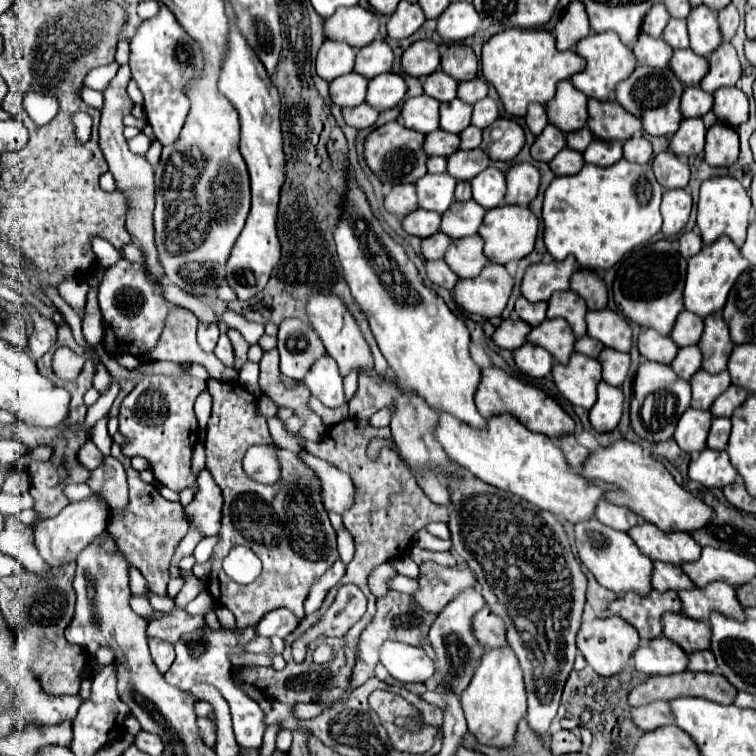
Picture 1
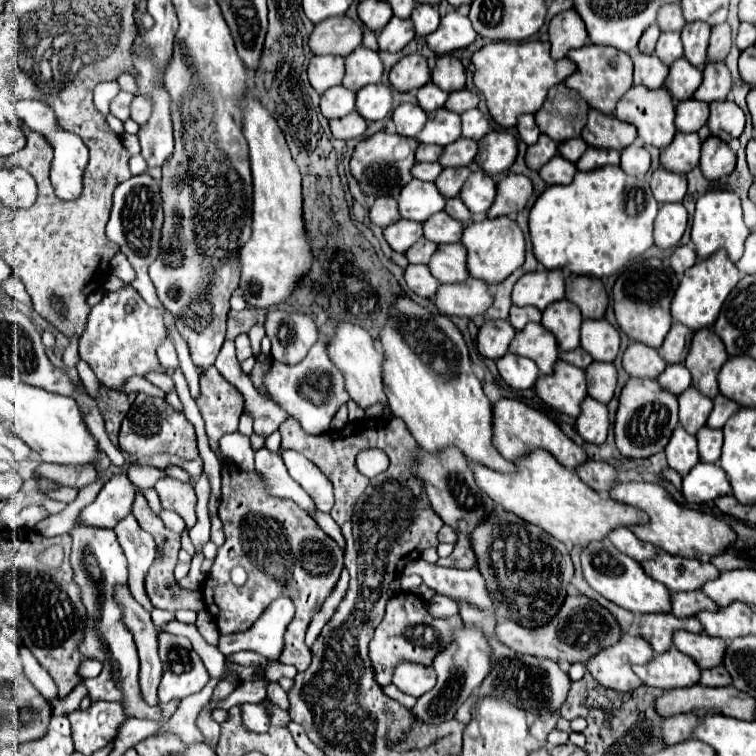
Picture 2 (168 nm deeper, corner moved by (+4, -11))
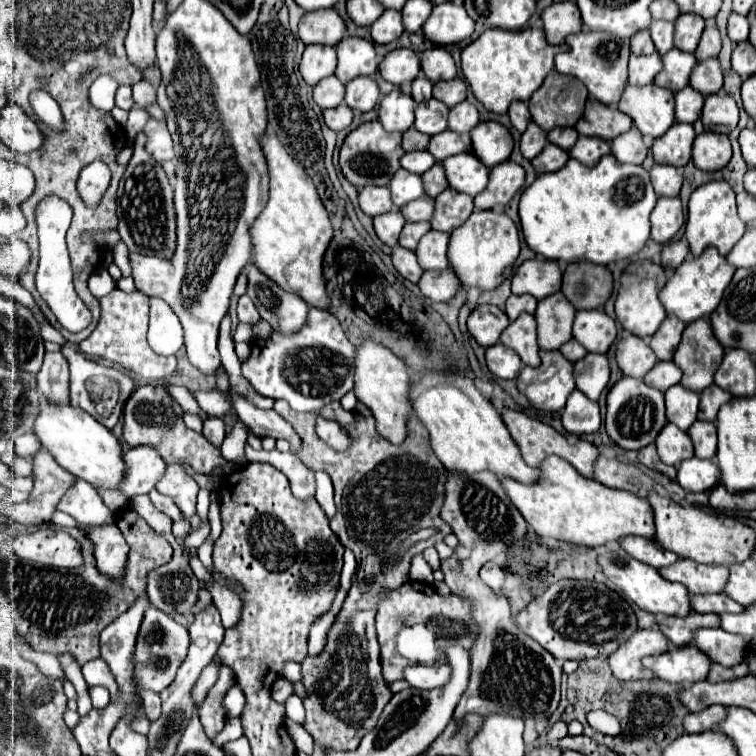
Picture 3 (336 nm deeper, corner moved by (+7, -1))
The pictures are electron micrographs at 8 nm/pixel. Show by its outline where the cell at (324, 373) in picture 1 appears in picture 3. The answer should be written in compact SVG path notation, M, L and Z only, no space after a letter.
M311 307L307 321L299 333L283 335L271 333L257 353L257 343L253 343L249 359L241 365L243 377L259 391L263 397L285 399L295 411L309 413L331 401L341 399L353 389L355 375L355 345L349 343L339 321L323 309Z

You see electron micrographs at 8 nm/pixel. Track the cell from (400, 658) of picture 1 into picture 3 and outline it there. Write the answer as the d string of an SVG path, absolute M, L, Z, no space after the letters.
M411 665L405 669L405 679L415 689L437 689L451 679L449 665Z

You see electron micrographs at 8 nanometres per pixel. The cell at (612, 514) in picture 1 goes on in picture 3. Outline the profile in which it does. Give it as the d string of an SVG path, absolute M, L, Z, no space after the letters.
M625 537L621 541L621 547L637 561L641 563L647 563L655 569L661 569L661 567L667 567L671 563L675 563L679 557L663 547L659 547L657 543L653 541L647 541L643 537Z

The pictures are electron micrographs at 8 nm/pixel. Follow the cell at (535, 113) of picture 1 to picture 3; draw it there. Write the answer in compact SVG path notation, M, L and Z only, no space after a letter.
M513 101L513 103L509 105L509 111L507 111L507 113L509 113L511 125L513 125L519 133L523 133L523 131L527 129L527 123L531 121L527 103L523 103L523 101Z

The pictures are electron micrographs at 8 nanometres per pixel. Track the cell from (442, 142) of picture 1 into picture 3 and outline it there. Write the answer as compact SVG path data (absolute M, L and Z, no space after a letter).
M413 127L403 133L401 147L405 151L423 151L423 149L427 149L427 145L429 145L429 135L423 135L417 129L413 129Z

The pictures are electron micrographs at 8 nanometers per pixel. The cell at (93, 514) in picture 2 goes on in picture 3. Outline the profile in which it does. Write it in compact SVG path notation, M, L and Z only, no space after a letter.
M151 445L133 447L129 453L125 453L127 461L127 475L119 487L127 497L135 497L139 493L149 493L155 489L159 477L165 473L167 463Z

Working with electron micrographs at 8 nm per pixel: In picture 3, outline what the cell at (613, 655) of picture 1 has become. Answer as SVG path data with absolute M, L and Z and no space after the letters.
M657 629L637 631L629 641L625 641L615 653L607 657L611 671L621 681L635 679L653 679L655 675L641 665L641 659L647 655L659 655L669 649L669 641Z

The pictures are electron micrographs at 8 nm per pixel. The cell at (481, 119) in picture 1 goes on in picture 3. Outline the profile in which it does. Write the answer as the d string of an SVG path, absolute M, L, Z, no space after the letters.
M463 101L463 103L455 105L453 109L449 109L449 123L447 123L447 127L451 131L455 131L455 133L469 133L477 123L479 123L479 113L467 101Z

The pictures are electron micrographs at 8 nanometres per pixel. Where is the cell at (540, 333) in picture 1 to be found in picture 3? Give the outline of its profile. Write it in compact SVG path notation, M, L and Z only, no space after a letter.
M521 313L503 333L501 333L501 343L509 345L521 361L529 367L537 367L541 363L539 359L539 345L537 345L537 323L535 317L529 313Z

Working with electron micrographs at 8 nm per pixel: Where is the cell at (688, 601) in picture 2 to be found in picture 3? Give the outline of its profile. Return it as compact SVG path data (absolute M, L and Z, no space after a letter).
M725 593L719 595L693 595L691 605L697 613L741 613L743 605L727 597Z

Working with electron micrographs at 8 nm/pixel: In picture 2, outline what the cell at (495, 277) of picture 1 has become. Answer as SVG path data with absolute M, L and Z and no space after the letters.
M468 277L456 285L440 285L436 293L436 307L442 315L448 317L456 315L474 319L484 315L492 303L494 295L490 293L490 285L476 277Z

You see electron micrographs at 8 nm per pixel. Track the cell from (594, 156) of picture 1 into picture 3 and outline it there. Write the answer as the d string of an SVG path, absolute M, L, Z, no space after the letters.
M579 135L579 141L569 149L569 157L581 161L587 167L593 167L603 155L609 153L611 153L609 141L599 137L585 137L585 135Z

